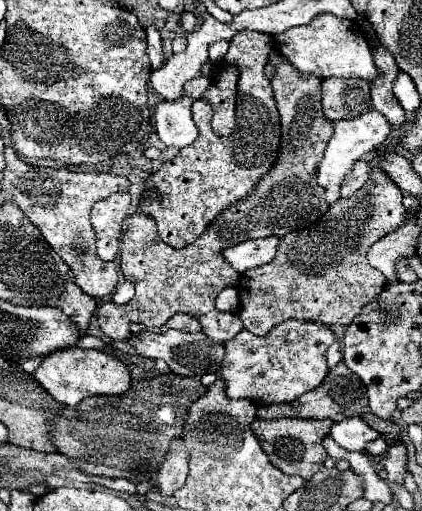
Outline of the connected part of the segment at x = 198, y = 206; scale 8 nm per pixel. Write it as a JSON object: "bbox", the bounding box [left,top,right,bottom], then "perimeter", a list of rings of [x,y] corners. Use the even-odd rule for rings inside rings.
{"bbox":[139,30,279,248],"perimeter":[[[243,30],[231,38],[229,50],[223,60],[231,60],[231,66],[237,68],[237,124],[229,138],[221,138],[213,134],[211,128],[212,107],[205,100],[193,102],[193,120],[199,128],[197,140],[181,148],[179,154],[165,162],[157,172],[153,172],[145,188],[155,190],[161,196],[161,202],[147,202],[139,204],[139,210],[151,214],[157,220],[159,236],[165,244],[173,248],[183,248],[189,242],[195,242],[211,220],[241,200],[245,194],[251,192],[255,182],[271,168],[277,148],[279,148],[279,112],[275,108],[273,90],[265,76],[265,64],[271,50],[271,36],[261,32]]]}

